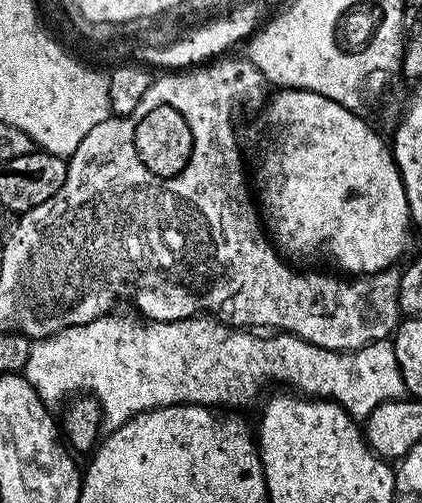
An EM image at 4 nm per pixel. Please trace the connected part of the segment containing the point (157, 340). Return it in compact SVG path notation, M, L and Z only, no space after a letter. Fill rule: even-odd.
M105 315L94 319L85 325L71 325L65 329L60 329L57 333L53 333L50 337L37 340L33 344L30 355L26 359L22 375L29 383L34 386L42 387L42 396L45 402L60 401L67 393L71 395L91 395L95 397L100 404L100 412L102 421L109 430L122 427L131 419L137 417L139 413L145 413L151 409L158 407L166 407L167 405L206 405L209 407L221 407L220 405L244 405L247 401L252 401L260 393L263 385L268 385L271 381L281 381L281 386L291 387L297 394L311 395L316 399L327 399L334 401L342 406L347 413L354 419L368 418L372 411L380 404L387 401L398 401L405 396L406 390L402 381L402 371L398 367L398 359L394 355L394 347L391 340L371 341L366 347L356 350L355 353L339 353L338 351L330 351L326 347L318 347L314 343L306 343L306 339L297 337L295 333L273 332L271 335L261 335L256 331L249 331L239 327L229 327L222 321L217 321L211 315L201 315L198 317L187 317L181 321L150 321L141 320L139 316L133 317L116 317L117 315Z

